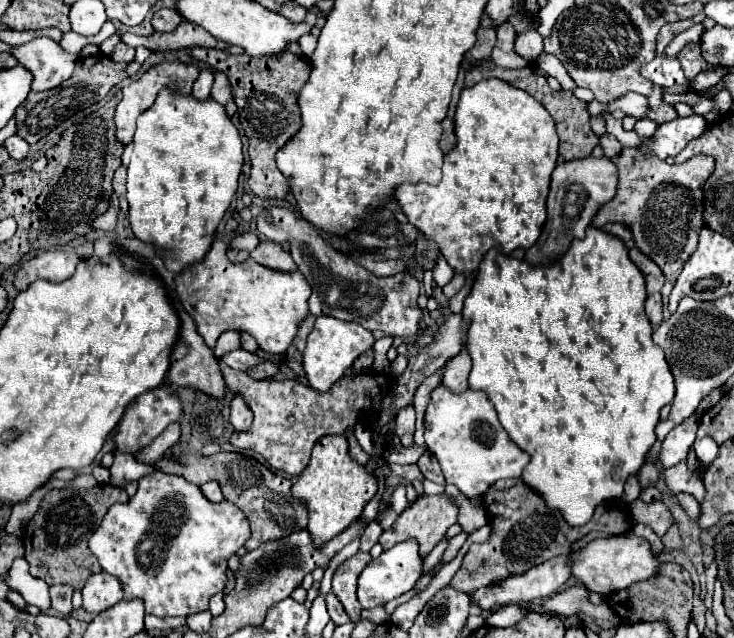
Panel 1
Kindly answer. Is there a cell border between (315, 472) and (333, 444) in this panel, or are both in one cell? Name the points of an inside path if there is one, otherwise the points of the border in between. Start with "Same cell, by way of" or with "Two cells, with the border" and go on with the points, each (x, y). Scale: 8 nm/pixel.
Same cell, by way of (325, 463)

